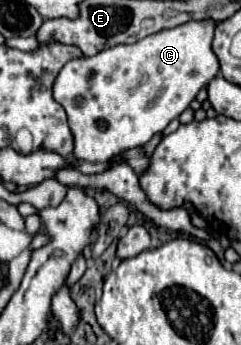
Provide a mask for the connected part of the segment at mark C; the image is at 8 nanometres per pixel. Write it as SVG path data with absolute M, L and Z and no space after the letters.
M211 19L187 21L175 29L163 29L131 45L123 43L103 49L93 57L71 59L55 77L53 97L65 107L69 117L69 127L75 139L73 157L105 163L125 149L145 145L155 133L161 133L173 119L177 119L197 93L219 73L219 61L211 49L215 25L217 23Z

